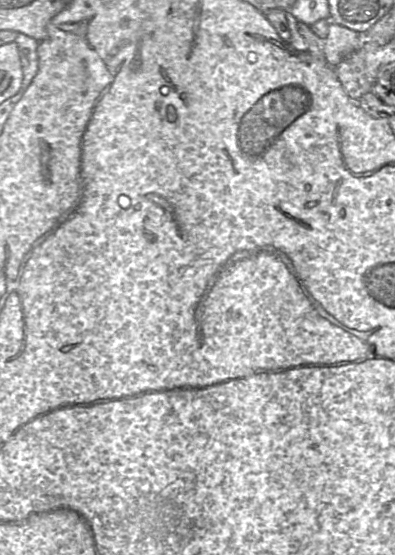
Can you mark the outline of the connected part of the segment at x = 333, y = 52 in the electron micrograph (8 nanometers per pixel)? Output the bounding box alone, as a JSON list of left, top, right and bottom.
[324,22,363,68]

